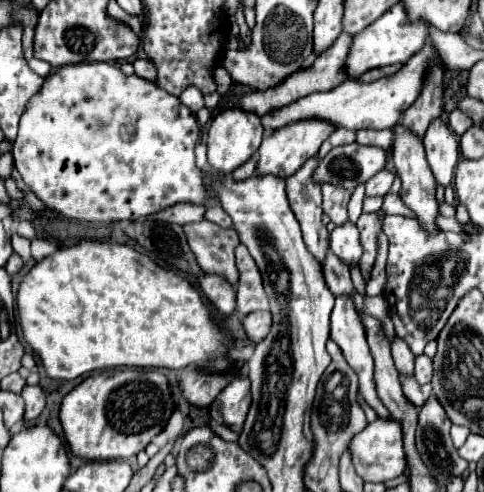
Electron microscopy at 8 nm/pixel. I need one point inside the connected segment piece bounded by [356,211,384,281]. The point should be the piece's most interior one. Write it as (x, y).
(370, 224)

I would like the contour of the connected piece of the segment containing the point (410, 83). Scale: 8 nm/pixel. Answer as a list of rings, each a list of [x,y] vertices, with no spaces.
[[[430,43],[424,45],[422,51],[418,51],[410,61],[404,63],[404,67],[390,75],[382,77],[378,81],[370,83],[360,83],[354,79],[346,79],[338,87],[326,93],[310,93],[308,97],[302,97],[300,101],[294,101],[286,107],[280,107],[278,111],[270,111],[268,115],[262,115],[262,127],[264,131],[276,131],[284,125],[296,123],[296,121],[306,121],[306,119],[320,119],[326,123],[332,123],[334,127],[344,127],[344,129],[392,129],[400,119],[402,113],[416,101],[422,89],[422,81],[430,69],[430,61],[436,59],[436,51]]]

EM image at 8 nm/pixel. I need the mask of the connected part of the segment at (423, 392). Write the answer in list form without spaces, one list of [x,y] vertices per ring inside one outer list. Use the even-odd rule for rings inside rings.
[[[400,375],[400,383],[402,383],[404,395],[406,395],[418,409],[426,403],[428,395],[432,393],[432,387],[430,387],[430,385],[418,385],[416,379],[414,379],[414,375],[410,375],[410,377],[402,377],[402,375]]]

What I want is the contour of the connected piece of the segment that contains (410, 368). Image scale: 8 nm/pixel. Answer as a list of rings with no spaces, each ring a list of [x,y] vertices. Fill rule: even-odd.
[[[394,337],[394,341],[390,343],[390,351],[392,351],[392,359],[396,363],[398,373],[402,375],[414,373],[414,355],[410,353],[408,345],[400,337]]]

